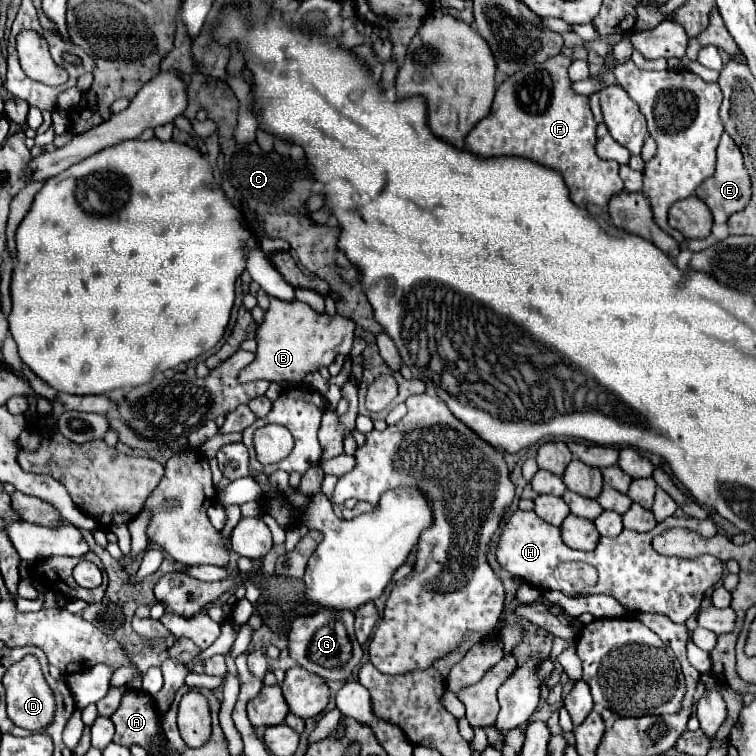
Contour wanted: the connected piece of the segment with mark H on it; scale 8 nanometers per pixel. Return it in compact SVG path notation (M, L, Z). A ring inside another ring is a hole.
M516 510L508 518L500 534L496 560L512 576L522 578L534 588L558 590L570 598L588 594L610 594L620 600L628 610L660 612L674 622L684 624L700 608L704 592L720 582L723 564L711 555L703 555L693 560L660 556L652 548L652 540L670 528L686 528L702 534L704 538L716 534L716 526L710 518L696 520L688 516L670 516L650 532L638 534L634 530L622 530L622 534L616 538L600 538L600 544L594 552L580 552L568 548L562 542L560 528L542 522L542 518L538 518L534 512Z

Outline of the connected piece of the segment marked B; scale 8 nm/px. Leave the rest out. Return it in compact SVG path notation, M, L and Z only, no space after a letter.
M270 298L264 320L256 330L256 358L240 372L240 382L268 380L268 382L302 382L306 374L316 372L320 366L330 366L336 354L350 354L356 324L344 316L318 314L302 302L282 302Z

